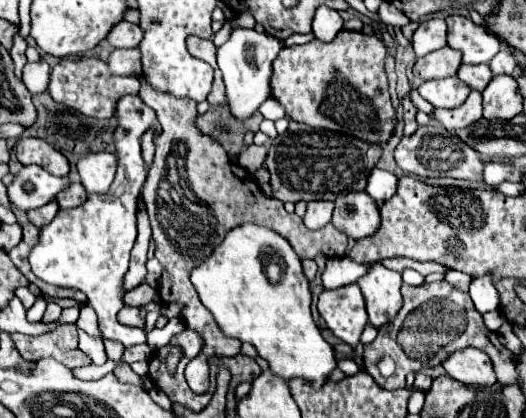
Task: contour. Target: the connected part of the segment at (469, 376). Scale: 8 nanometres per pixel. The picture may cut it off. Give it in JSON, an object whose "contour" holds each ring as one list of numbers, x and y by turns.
{"contour":[[468,348,452,354,448,360,444,360,442,366,454,380,462,384,492,386,496,382,496,374,488,354,476,348]]}

